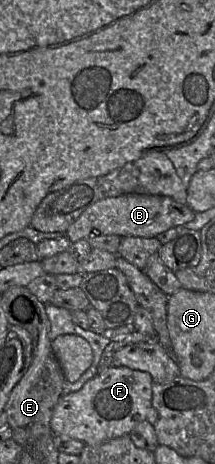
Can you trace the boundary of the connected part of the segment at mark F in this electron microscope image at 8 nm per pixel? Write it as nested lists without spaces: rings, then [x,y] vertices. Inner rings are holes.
[[[109,367],[89,380],[79,391],[62,395],[51,417],[54,436],[77,440],[88,446],[98,446],[113,438],[129,435],[133,428],[147,420],[152,406],[153,379],[150,374],[127,367]]]

